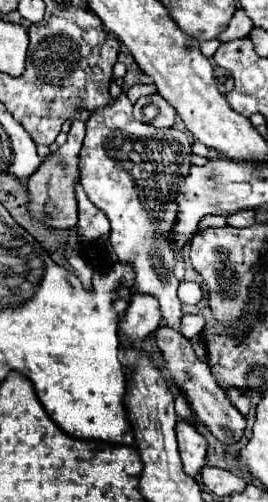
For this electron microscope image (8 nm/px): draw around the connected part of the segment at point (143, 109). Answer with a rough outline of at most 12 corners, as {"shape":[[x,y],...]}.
{"shape":[[159,93],[135,101],[133,117],[171,127],[175,109]]}

